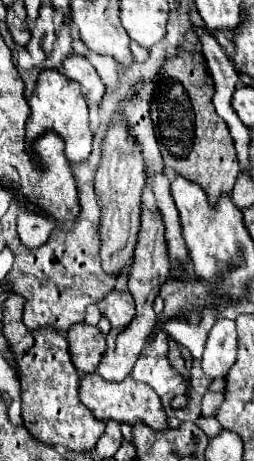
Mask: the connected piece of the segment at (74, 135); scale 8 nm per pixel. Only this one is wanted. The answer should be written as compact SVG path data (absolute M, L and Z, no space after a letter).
M45 69L45 71L39 73L35 93L29 97L29 107L31 107L31 115L27 119L27 139L25 139L25 143L27 143L27 155L35 163L39 163L39 159L35 159L33 143L49 131L57 133L65 141L65 155L67 155L69 163L83 163L89 157L89 153L91 153L91 133L89 133L89 127L87 127L89 109L87 109L87 103L83 99L83 95L81 95L79 83L67 79L59 71Z

